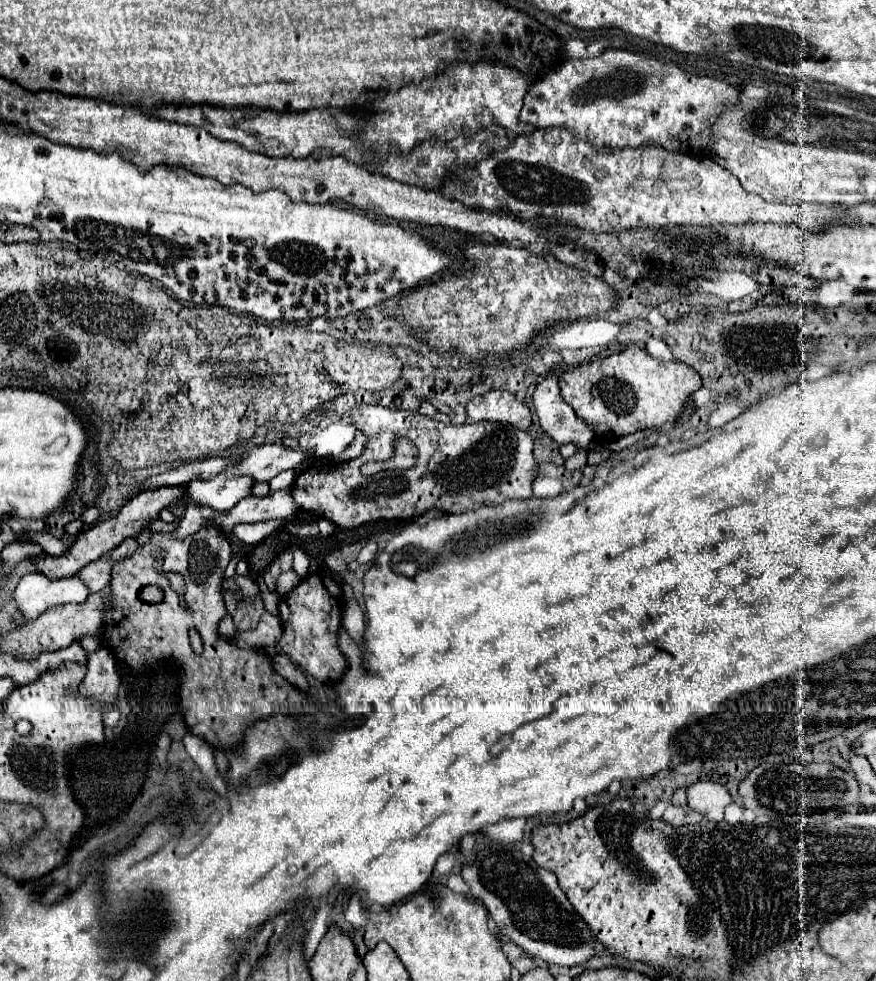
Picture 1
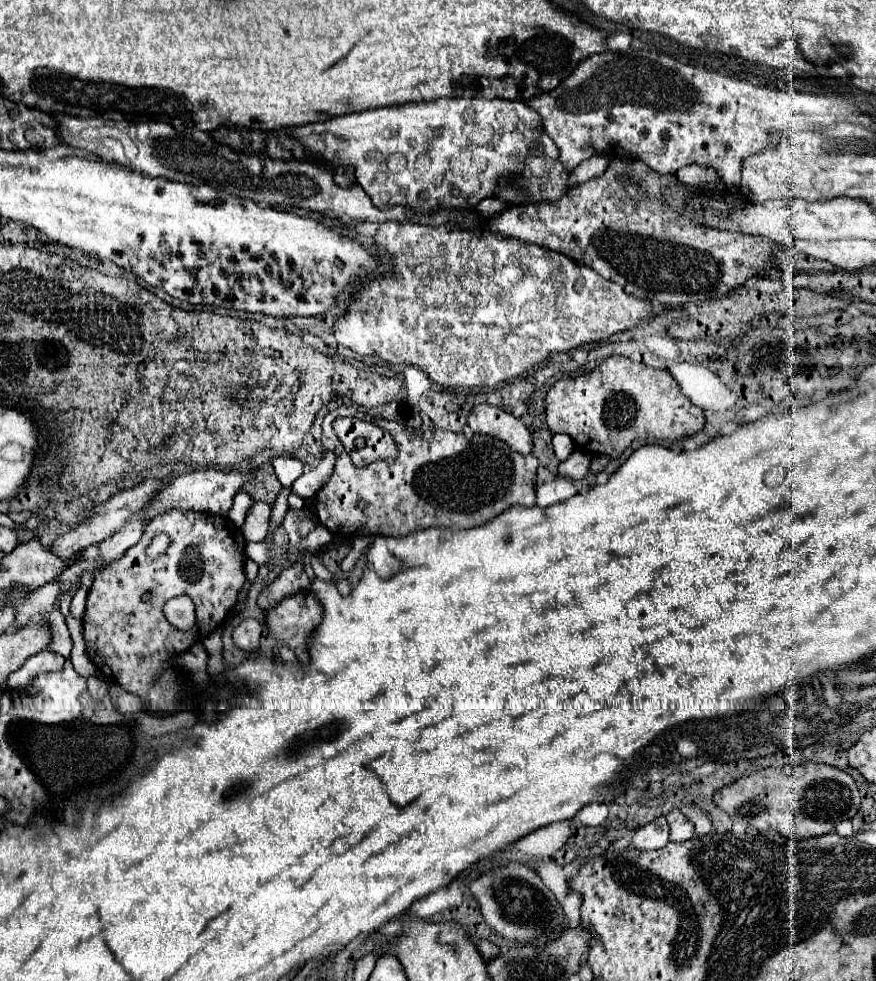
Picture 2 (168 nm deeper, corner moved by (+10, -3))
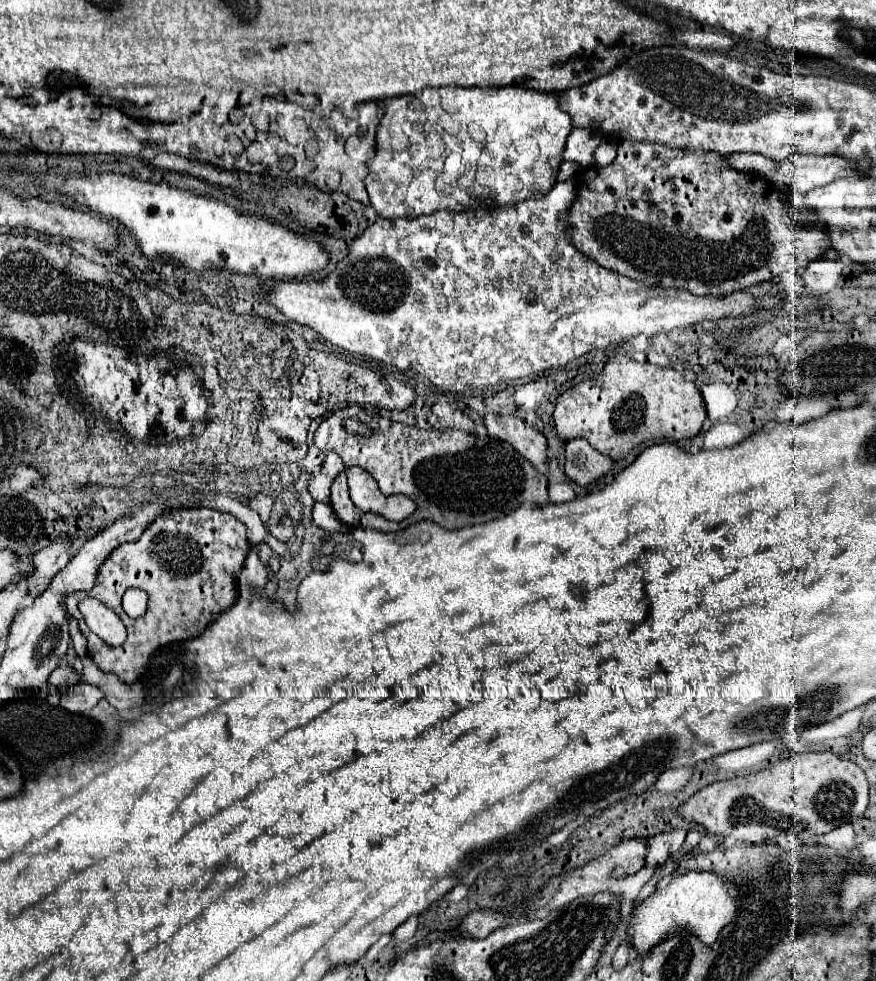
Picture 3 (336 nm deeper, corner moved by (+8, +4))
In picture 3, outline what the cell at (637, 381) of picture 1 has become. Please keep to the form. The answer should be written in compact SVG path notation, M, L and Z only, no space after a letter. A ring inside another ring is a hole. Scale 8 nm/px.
M617 354L605 364L599 378L583 380L577 386L565 390L557 398L553 420L561 440L567 442L575 438L585 438L595 450L607 454L613 460L623 460L633 446L645 442L645 432L647 432L647 440L695 438L701 432L705 420L705 404L695 382L687 380L681 372L673 368L661 368L651 362L637 362L625 354Z

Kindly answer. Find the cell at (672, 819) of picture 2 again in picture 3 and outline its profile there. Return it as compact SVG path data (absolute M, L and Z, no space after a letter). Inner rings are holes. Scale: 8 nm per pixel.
M667 828L661 834L655 834L649 842L649 856L645 858L645 864L651 868L659 866L669 854L681 850L685 836L687 836L685 828Z

